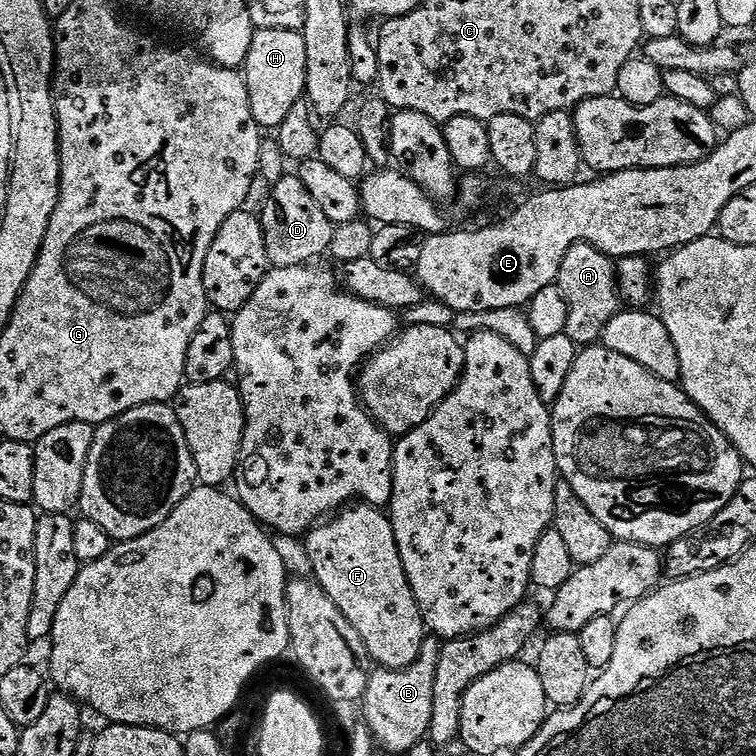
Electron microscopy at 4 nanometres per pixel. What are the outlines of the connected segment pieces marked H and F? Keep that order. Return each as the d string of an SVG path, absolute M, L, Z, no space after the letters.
M260 29L253 31L250 54L242 75L250 94L250 110L261 129L275 130L286 114L305 99L307 86L306 42L299 31Z
M363 502L353 503L337 511L327 522L321 522L307 533L310 562L314 562L312 576L317 584L330 594L334 606L346 614L350 626L358 630L362 642L366 642L369 656L382 668L405 668L414 663L426 639L424 615L410 590L406 570L402 566L402 554L398 554L398 542L394 538L394 526L379 507Z

